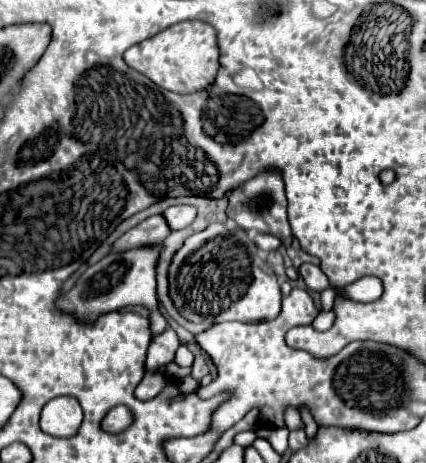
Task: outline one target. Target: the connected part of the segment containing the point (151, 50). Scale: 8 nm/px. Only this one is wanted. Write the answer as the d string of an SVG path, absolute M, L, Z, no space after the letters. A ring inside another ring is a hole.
M181 21L167 27L165 31L149 37L123 55L135 71L149 77L155 85L169 89L173 93L193 93L209 87L219 71L219 47L215 29L203 21Z

